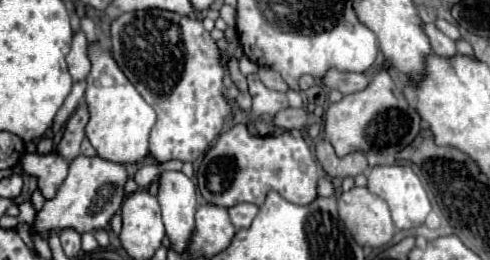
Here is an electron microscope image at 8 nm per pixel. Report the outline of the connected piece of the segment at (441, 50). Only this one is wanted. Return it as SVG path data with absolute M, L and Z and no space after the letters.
M424 24L424 30L430 38L430 44L432 44L432 50L436 56L442 56L442 58L452 58L458 54L456 50L456 42L450 40L446 34L442 34L434 24Z

